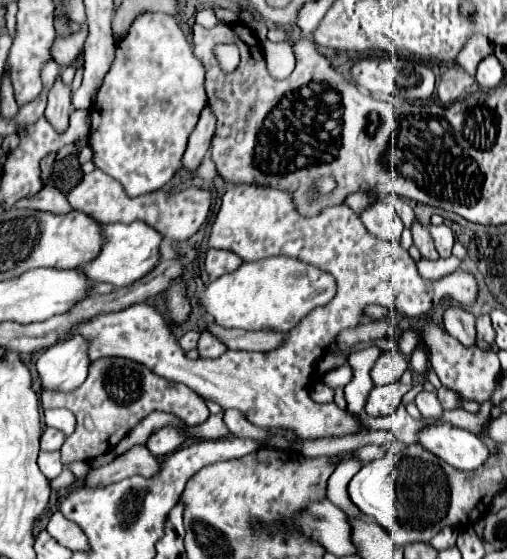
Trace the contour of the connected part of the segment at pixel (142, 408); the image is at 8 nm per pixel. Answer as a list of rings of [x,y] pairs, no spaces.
[[[100,357],[92,361],[88,379],[78,389],[74,389],[72,393],[42,391],[40,403],[42,403],[42,409],[64,407],[76,415],[76,429],[70,437],[66,437],[60,449],[64,469],[56,479],[50,481],[50,487],[54,491],[68,489],[70,485],[74,485],[76,477],[70,471],[70,463],[92,461],[98,455],[112,451],[130,429],[134,429],[144,417],[148,417],[154,411],[172,413],[178,419],[182,419],[186,425],[200,425],[210,416],[204,399],[196,395],[192,389],[188,389],[182,383],[174,383],[172,387],[172,383],[166,381],[164,377],[124,357]]]

